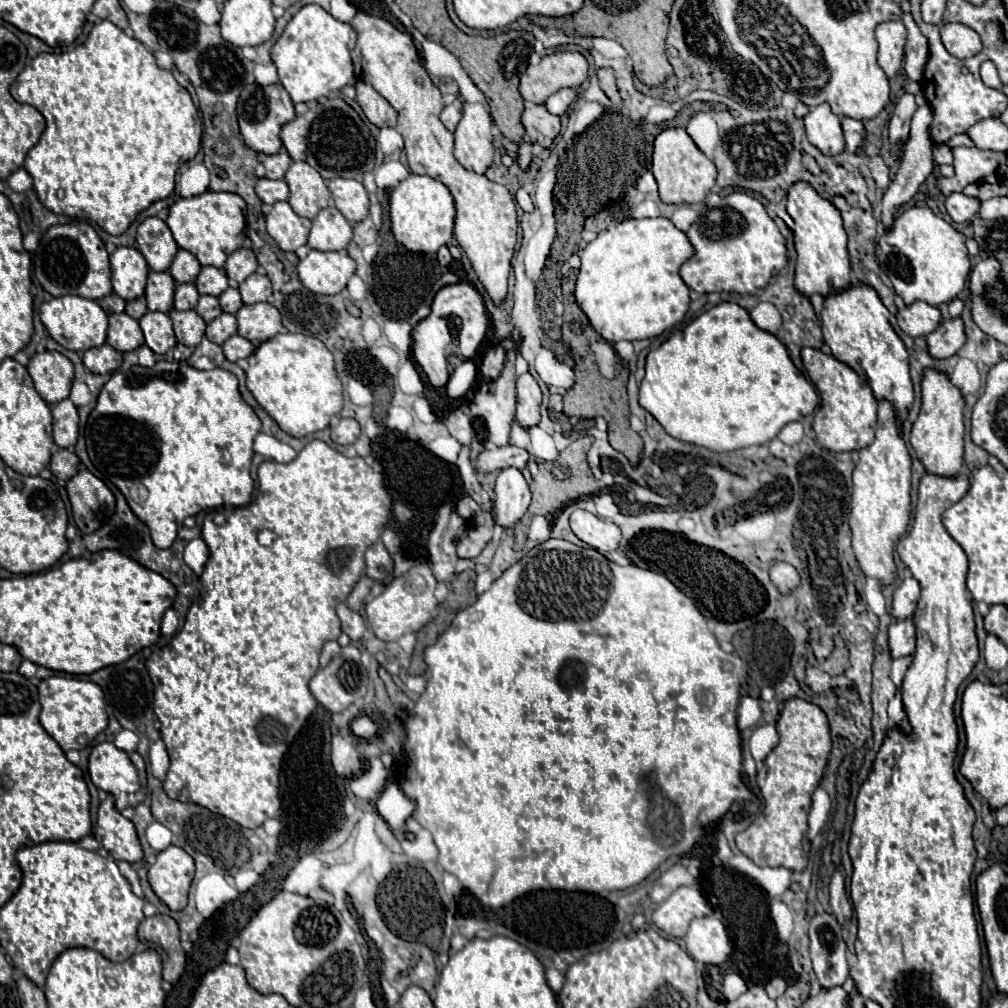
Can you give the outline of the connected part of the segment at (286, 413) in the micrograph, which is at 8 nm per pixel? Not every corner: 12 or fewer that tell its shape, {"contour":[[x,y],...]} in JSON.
{"contour":[[280,334],[248,356],[246,386],[290,436],[342,410],[330,350]]}

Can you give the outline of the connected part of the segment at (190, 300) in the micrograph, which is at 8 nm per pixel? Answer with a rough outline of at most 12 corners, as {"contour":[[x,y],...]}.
{"contour":[[178,284],[176,310],[192,310],[200,294],[194,284]]}

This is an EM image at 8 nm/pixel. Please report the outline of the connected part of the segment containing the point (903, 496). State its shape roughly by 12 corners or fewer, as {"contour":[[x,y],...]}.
{"contour":[[878,400],[876,440],[860,450],[852,550],[866,576],[896,580],[910,522],[910,454]]}

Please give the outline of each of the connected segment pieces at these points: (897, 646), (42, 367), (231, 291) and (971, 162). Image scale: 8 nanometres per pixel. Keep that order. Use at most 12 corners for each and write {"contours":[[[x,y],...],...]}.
{"contours":[[[912,618],[892,622],[890,656],[910,656],[916,646]],[[60,352],[34,354],[28,374],[46,404],[68,398],[74,366]],[[236,288],[220,294],[220,306],[228,314],[236,314],[242,306]],[[952,148],[954,176],[936,176],[950,196],[968,184],[1004,182],[1006,154]]]}

